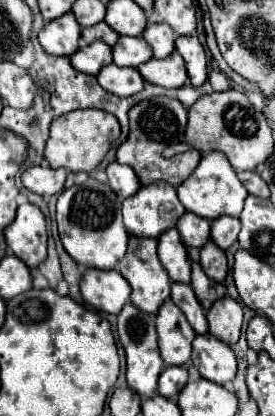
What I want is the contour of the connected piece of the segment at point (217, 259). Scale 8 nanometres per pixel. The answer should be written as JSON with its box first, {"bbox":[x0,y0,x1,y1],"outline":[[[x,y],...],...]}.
{"bbox":[199,239,227,281],"outline":[[[211,239],[209,243],[205,243],[201,249],[199,249],[199,263],[203,267],[203,271],[207,273],[209,279],[213,281],[225,281],[227,277],[227,257],[225,257],[225,251],[219,249]]]}

